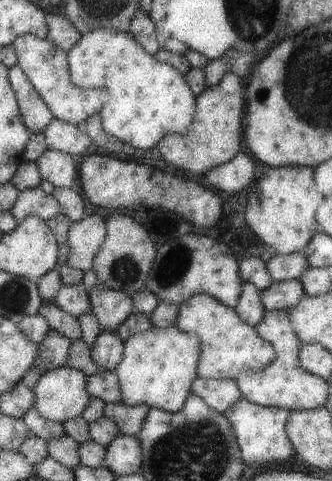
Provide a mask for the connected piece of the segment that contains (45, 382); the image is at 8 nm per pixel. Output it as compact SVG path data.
M62 366L47 371L40 377L32 391L35 393L33 406L44 419L64 423L82 415L84 409L90 405L91 398L87 391L87 376L76 368Z

